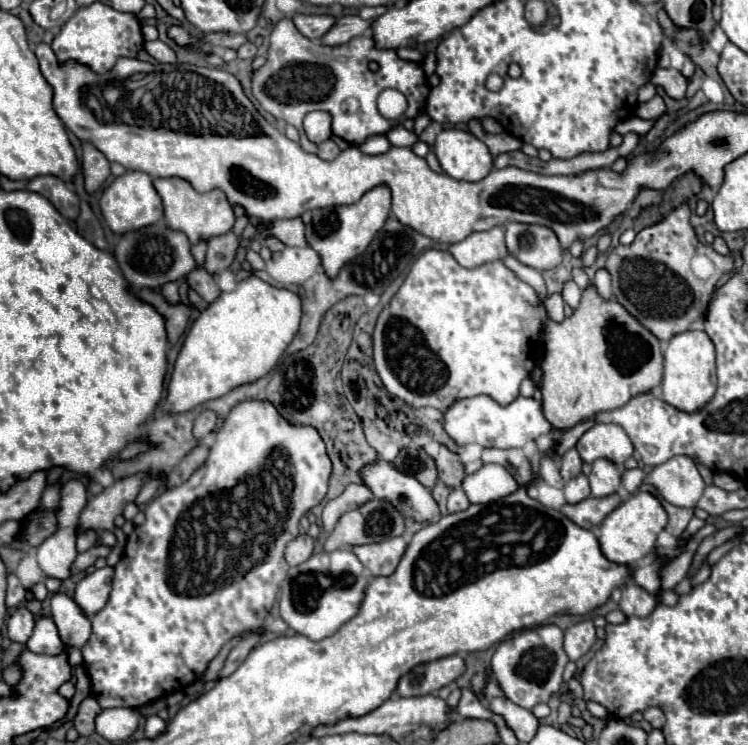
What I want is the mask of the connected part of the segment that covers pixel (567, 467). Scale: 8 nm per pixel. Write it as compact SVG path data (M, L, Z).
M569 449L569 451L561 457L559 465L561 465L561 477L563 477L563 481L569 481L569 479L573 479L573 477L577 477L577 475L581 473L583 461L581 461L577 449Z

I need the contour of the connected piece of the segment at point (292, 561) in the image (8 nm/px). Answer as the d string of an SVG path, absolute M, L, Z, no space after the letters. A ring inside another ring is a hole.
M299 535L285 549L285 559L291 567L301 565L301 561L307 561L311 555L313 555L313 539L309 535Z

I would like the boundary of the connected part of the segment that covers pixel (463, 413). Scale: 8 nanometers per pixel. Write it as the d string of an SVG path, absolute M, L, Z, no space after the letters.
M477 395L469 399L455 401L443 413L443 429L445 433L459 445L465 447L469 443L477 443L481 447L495 447L495 449L521 449L527 441L535 441L539 435L553 433L551 425L547 423L541 403L535 399L517 397L511 405L501 407L487 395Z

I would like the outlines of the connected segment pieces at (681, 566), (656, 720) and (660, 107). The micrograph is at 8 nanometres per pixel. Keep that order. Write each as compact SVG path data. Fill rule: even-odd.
M705 525L703 529L699 529L693 537L691 537L691 541L687 543L687 547L685 547L685 551L679 555L679 557L675 557L667 567L665 567L665 571L663 571L663 575L661 575L661 589L675 589L683 579L685 579L685 575L687 575L687 571L689 571L689 565L691 565L691 559L693 559L693 553L695 553L695 547L701 543L701 539L705 539L707 535L713 535L715 533L715 527L713 525Z
M649 707L649 709L645 709L645 711L643 711L643 717L645 717L653 727L657 727L657 729L661 729L661 727L665 725L665 715L663 715L663 711L661 711L659 707Z
M655 95L651 101L647 101L647 103L641 103L639 105L639 109L637 109L637 115L641 117L641 119L657 119L657 117L661 117L665 113L665 103L663 103L663 99L659 97L659 95Z

